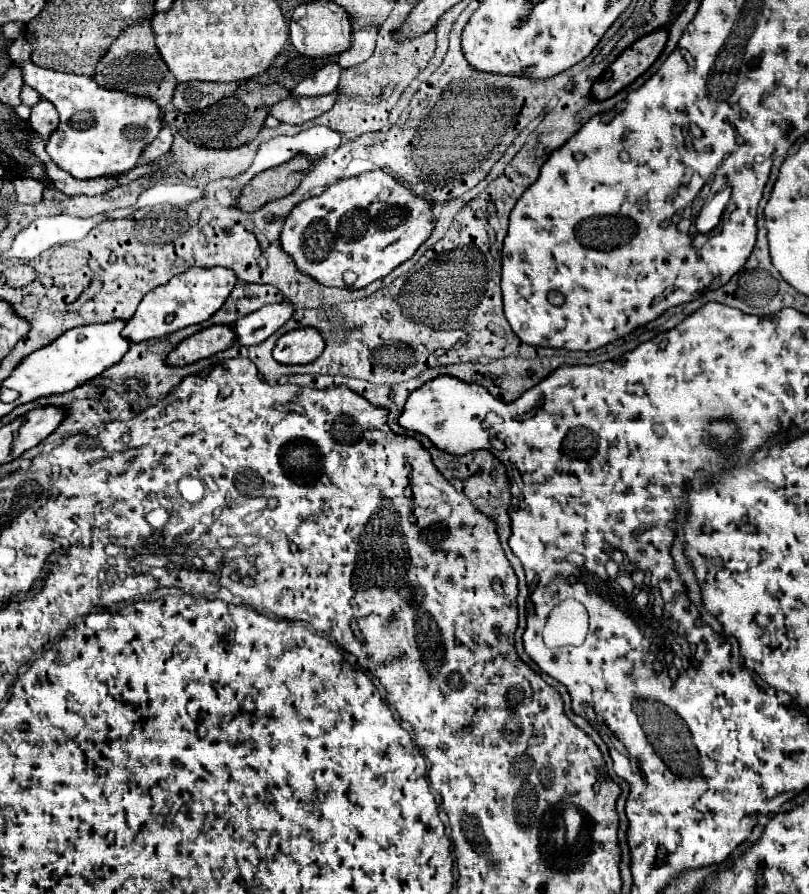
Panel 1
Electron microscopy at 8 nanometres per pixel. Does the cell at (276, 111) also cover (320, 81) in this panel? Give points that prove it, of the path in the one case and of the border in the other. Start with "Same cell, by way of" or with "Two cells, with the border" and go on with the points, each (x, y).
Two cells, with the border (292, 95), (294, 97), (297, 97), (298, 99), (304, 99), (317, 96), (326, 96), (332, 94), (334, 91), (337, 91)

